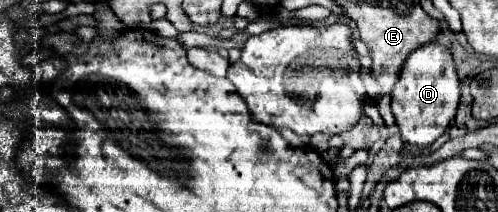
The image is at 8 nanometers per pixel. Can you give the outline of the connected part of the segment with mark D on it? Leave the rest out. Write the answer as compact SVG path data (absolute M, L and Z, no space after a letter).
M433 41L415 49L407 57L391 93L391 109L395 115L395 123L401 129L403 143L417 149L431 147L433 141L441 137L455 119L461 95L459 87L461 81L453 65L451 51L447 47Z

